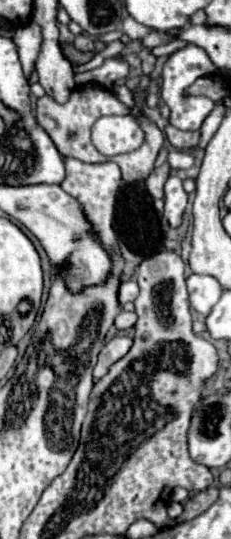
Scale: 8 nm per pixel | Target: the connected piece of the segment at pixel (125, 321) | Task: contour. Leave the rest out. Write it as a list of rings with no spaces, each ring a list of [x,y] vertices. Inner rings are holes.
[[[120,311],[114,319],[114,327],[120,329],[120,331],[134,327],[134,323],[136,323],[136,313],[128,313],[128,311]]]

